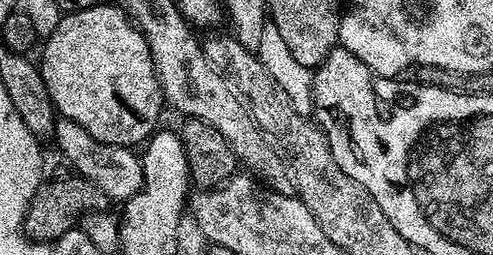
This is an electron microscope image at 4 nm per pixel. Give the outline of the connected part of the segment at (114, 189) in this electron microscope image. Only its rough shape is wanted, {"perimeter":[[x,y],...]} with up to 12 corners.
{"perimeter":[[63,118],[56,148],[109,201],[140,192],[144,166]]}

